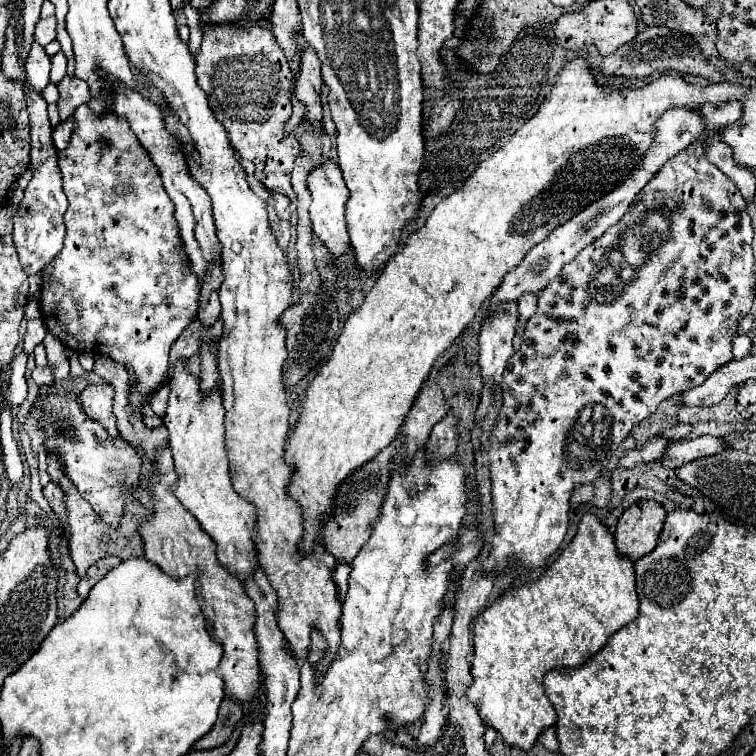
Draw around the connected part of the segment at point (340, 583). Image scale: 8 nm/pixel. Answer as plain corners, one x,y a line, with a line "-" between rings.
338,564
336,566
336,586
338,586
340,600
344,598
346,590
348,590
348,574
350,574
350,566
348,564

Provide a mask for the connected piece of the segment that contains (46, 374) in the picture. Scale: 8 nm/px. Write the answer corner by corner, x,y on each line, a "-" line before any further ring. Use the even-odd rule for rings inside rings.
36,366
34,372
32,372
32,380
34,380
38,386
52,384
52,382
54,382
54,368
52,368
52,366

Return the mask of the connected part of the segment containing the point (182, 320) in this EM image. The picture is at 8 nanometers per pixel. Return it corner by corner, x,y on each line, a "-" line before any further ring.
86,104
76,108
72,118
74,118
76,128
74,128
74,134
70,138
70,144
68,144
66,150
58,152
58,168
60,168
62,180
64,180
64,194
68,196
68,210
64,214
66,238
64,238
64,248
46,266
46,270
42,274
42,302
40,302
40,308
42,308
42,314
44,314
46,328
58,340
62,340
68,348
72,348
76,352
84,352
84,350
92,352
94,350
94,354
104,354
108,358
112,358
114,362
130,368
130,372
134,374
136,380
130,382
128,410
142,414
144,406
150,402
150,396
168,382
168,352
170,352
170,346
176,342
176,338
182,334
182,330
196,318
200,282
198,282
198,276
190,270
188,254
184,252
184,244
178,236
178,224
176,224
176,218
174,218
174,204
162,188
158,168
154,166
148,152
142,148
138,138
134,136
134,132
130,130
130,124
122,116
116,116
116,114
94,116

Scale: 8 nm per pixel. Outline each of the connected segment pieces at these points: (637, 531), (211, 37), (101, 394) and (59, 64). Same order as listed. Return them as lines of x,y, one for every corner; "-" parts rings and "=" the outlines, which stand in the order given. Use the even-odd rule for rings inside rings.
640,500
624,510
614,532
620,554
628,556
630,560
638,560
652,552
658,544
664,518
666,510
654,500
=
252,20
244,22
250,26
202,22
204,38
196,56
198,86
206,92
218,122
228,128
236,152
254,164
254,176
264,182
266,188
290,198
290,172
300,152
298,140
284,134
286,122
292,116
292,72
270,28
258,26
=
92,382
84,388
80,394
80,402
86,410
86,414
98,422
104,424
110,436
118,436
116,430
116,418
112,414
112,402
114,402
114,386
104,382
=
58,52
58,54
54,54
50,60
52,60
50,82
52,82
52,84
58,84
58,82
66,76
66,56
64,56
64,52

